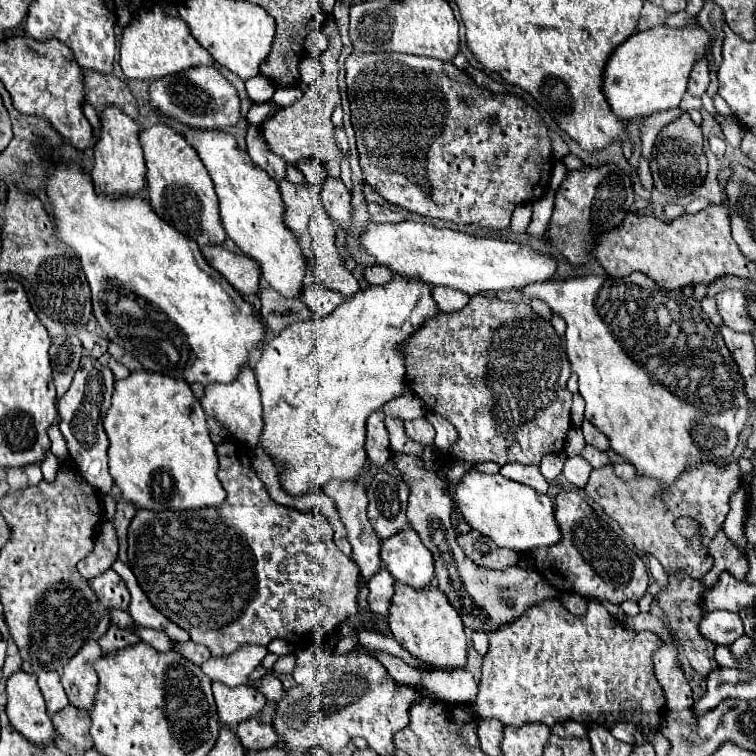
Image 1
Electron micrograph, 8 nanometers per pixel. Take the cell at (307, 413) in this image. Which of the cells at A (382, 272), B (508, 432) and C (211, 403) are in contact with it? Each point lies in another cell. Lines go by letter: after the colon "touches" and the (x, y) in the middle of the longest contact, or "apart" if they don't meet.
A: touches (385, 282)
B: touches (404, 353)
C: touches (261, 406)

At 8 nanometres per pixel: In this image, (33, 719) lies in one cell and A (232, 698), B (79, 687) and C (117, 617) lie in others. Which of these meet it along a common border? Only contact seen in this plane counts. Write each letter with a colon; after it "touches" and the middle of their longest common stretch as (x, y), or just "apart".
A: apart
B: apart
C: apart

